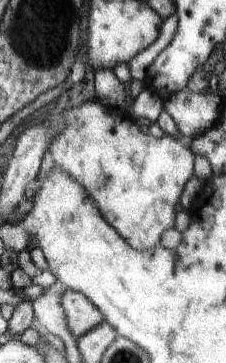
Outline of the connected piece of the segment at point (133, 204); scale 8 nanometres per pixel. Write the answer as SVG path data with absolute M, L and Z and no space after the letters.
M97 99L65 109L62 114L63 128L43 155L39 178L45 178L53 168L59 166L67 176L87 190L99 214L129 246L137 250L153 250L160 244L161 236L175 228L175 216L180 208L179 198L185 184L193 176L194 154L188 143L165 134L162 138L143 134L128 111L101 104Z

